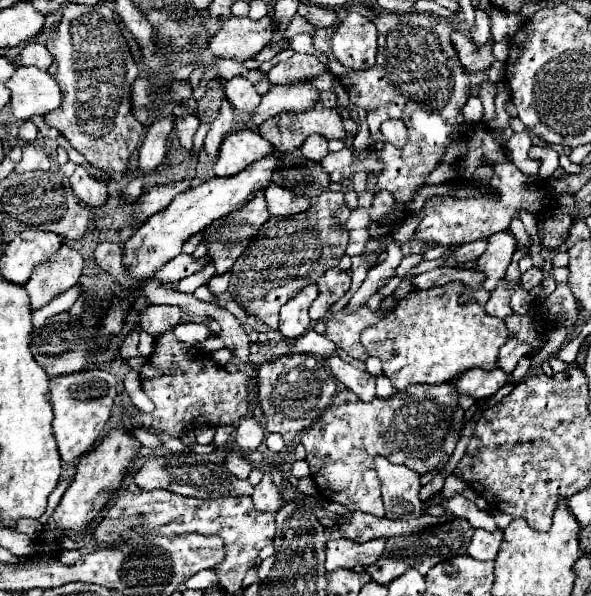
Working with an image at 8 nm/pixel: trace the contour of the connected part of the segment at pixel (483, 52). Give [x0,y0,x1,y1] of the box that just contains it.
[450,31,494,73]

